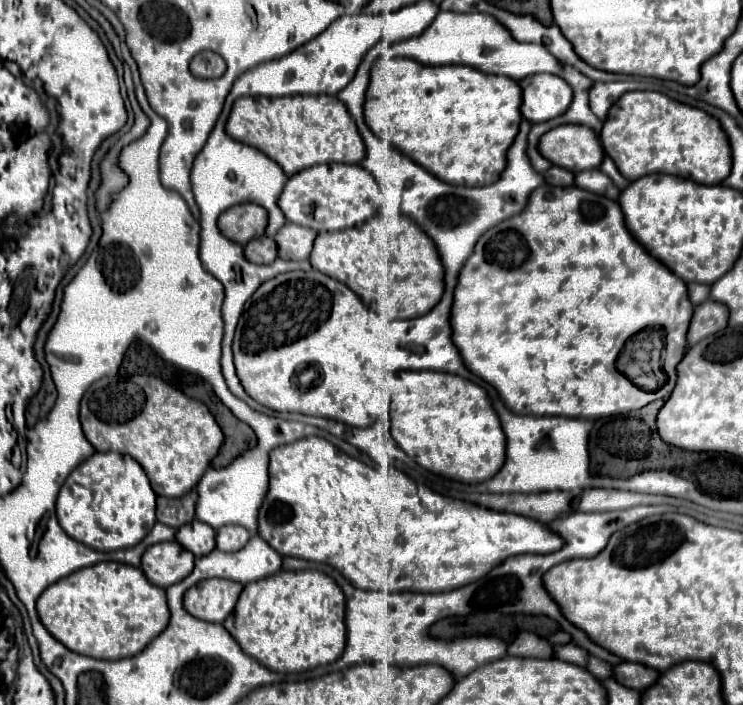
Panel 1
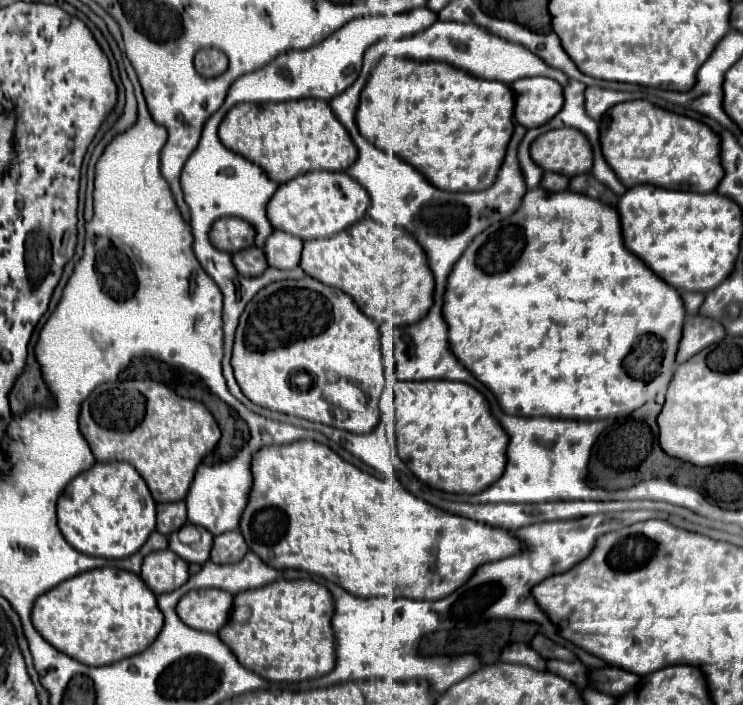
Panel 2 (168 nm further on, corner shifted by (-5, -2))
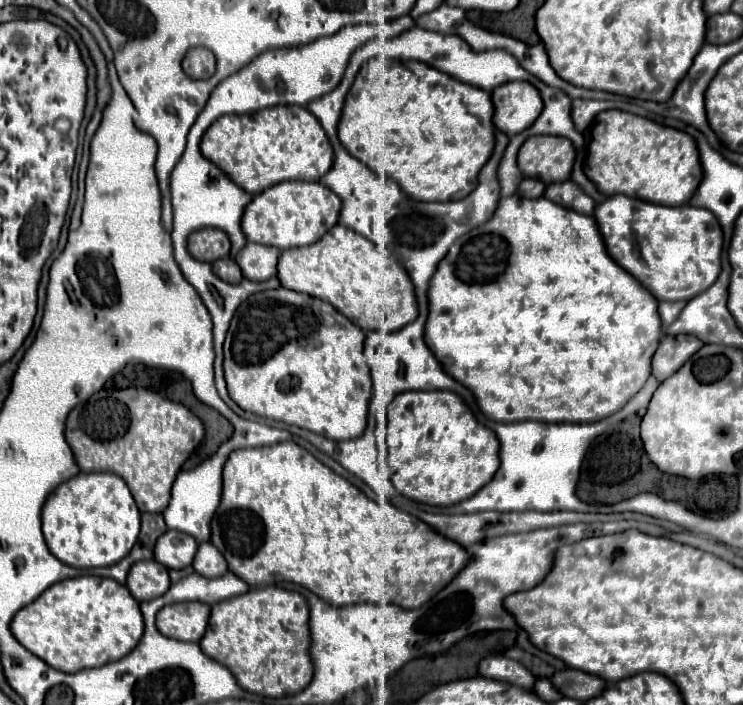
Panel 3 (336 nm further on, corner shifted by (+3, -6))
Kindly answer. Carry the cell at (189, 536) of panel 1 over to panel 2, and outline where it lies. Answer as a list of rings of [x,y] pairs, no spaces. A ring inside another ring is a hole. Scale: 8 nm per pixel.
[[[200,529],[200,533],[202,533],[202,541],[198,541],[198,543],[192,543],[192,545],[184,545],[184,543],[180,543],[180,539],[178,539],[178,533],[172,533],[170,535],[170,549],[174,551],[174,553],[178,553],[184,561],[188,561],[188,563],[196,563],[196,565],[202,565],[202,563],[206,563],[208,559],[210,559],[210,551],[212,551],[212,541],[214,541],[214,537],[212,537],[212,533],[208,533],[206,529]]]

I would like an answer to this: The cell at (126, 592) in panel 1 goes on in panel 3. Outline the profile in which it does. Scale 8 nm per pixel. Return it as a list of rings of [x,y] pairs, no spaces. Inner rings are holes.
[[[74,577],[46,589],[36,601],[20,609],[12,623],[12,635],[30,653],[50,667],[74,673],[88,667],[102,667],[128,655],[144,633],[144,621],[138,601],[126,585],[106,577]]]

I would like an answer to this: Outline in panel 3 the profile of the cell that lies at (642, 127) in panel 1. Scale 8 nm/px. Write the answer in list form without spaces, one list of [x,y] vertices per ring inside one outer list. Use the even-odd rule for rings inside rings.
[[[616,109],[596,117],[584,173],[606,197],[624,193],[628,197],[672,207],[686,203],[702,179],[698,149],[688,133]]]

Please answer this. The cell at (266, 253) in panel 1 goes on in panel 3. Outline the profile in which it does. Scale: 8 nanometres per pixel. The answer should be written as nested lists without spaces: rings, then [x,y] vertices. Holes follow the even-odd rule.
[[[232,257],[220,259],[212,263],[212,271],[216,273],[216,277],[220,277],[226,283],[240,283],[242,281],[242,273],[240,267],[236,265],[236,261]]]

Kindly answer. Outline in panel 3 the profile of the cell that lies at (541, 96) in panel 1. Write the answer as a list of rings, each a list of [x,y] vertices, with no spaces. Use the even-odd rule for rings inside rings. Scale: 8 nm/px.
[[[526,81],[504,83],[490,95],[494,103],[494,127],[508,137],[528,129],[544,107],[538,89]]]

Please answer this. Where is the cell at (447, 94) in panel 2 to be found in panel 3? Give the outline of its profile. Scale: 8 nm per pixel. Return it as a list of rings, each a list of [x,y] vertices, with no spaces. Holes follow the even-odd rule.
[[[374,57],[362,65],[348,91],[340,115],[338,139],[352,157],[374,169],[376,175],[396,179],[400,189],[414,201],[458,201],[476,189],[478,171],[492,155],[492,99],[490,93],[456,81],[420,61]]]

